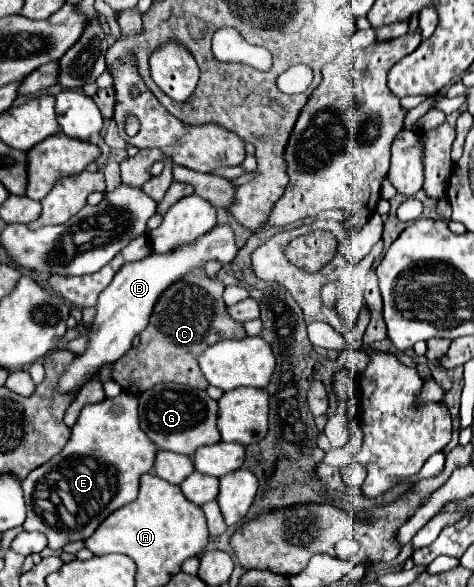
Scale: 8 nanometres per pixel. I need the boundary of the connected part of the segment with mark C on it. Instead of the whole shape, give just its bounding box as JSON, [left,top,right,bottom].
[112,274,246,396]

